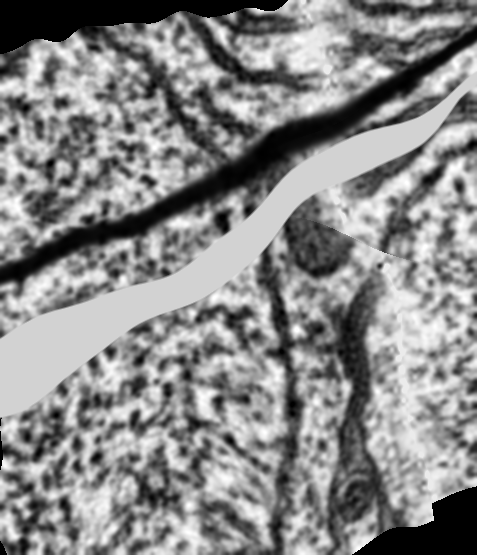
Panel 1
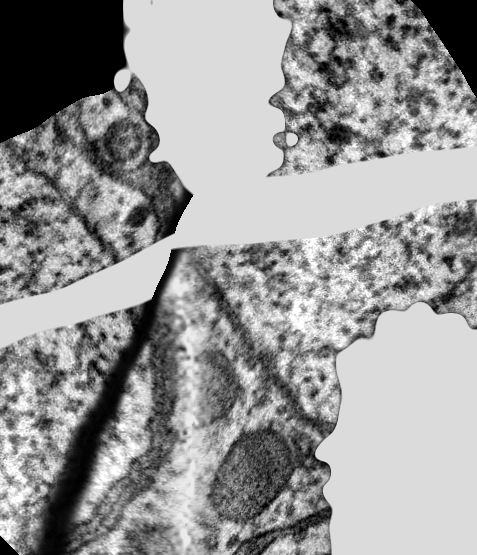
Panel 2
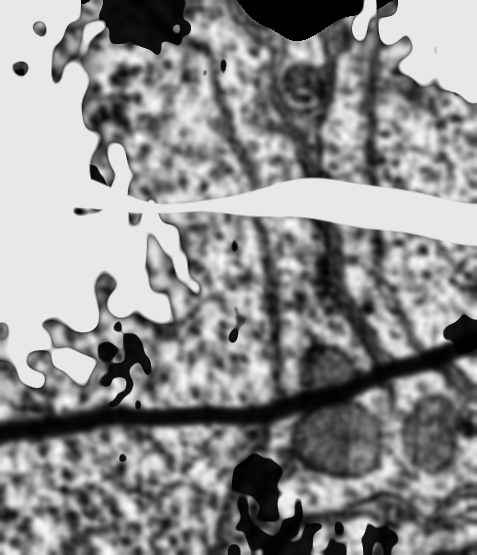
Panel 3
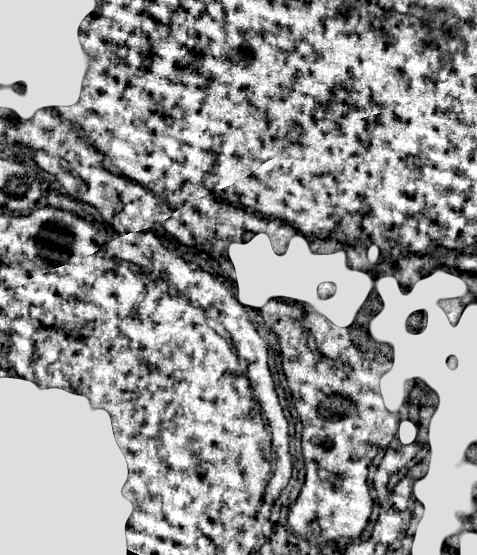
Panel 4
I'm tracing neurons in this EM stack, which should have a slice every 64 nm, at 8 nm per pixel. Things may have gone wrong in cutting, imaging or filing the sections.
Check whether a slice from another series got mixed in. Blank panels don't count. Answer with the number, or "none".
none

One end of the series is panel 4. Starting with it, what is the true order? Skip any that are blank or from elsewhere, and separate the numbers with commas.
4, 2, 3, 1

